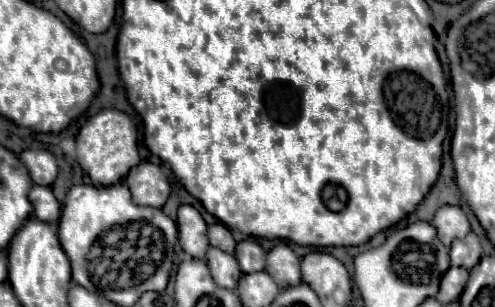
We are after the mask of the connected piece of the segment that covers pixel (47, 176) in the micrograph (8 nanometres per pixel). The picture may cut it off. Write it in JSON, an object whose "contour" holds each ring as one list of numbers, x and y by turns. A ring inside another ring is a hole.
{"contour":[[24,150,20,154,20,160,28,166,28,172,34,184,50,186,56,180,58,166,54,156,48,150]]}

